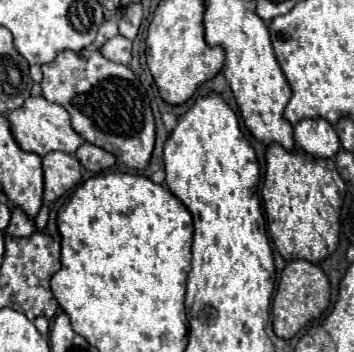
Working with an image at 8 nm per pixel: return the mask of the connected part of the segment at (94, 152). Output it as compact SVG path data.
M84 142L78 150L76 150L76 158L80 160L80 164L86 170L92 170L96 174L106 172L110 166L114 166L114 156L108 154L104 148L94 146L90 142Z

